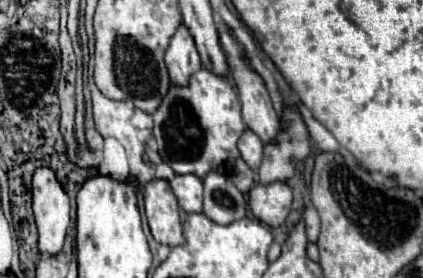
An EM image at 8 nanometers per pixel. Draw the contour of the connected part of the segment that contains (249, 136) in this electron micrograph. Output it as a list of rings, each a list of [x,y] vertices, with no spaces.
[[[245,130],[243,136],[239,138],[239,152],[241,158],[253,168],[257,170],[261,166],[261,158],[263,158],[263,142],[259,140],[259,136],[251,130]]]

